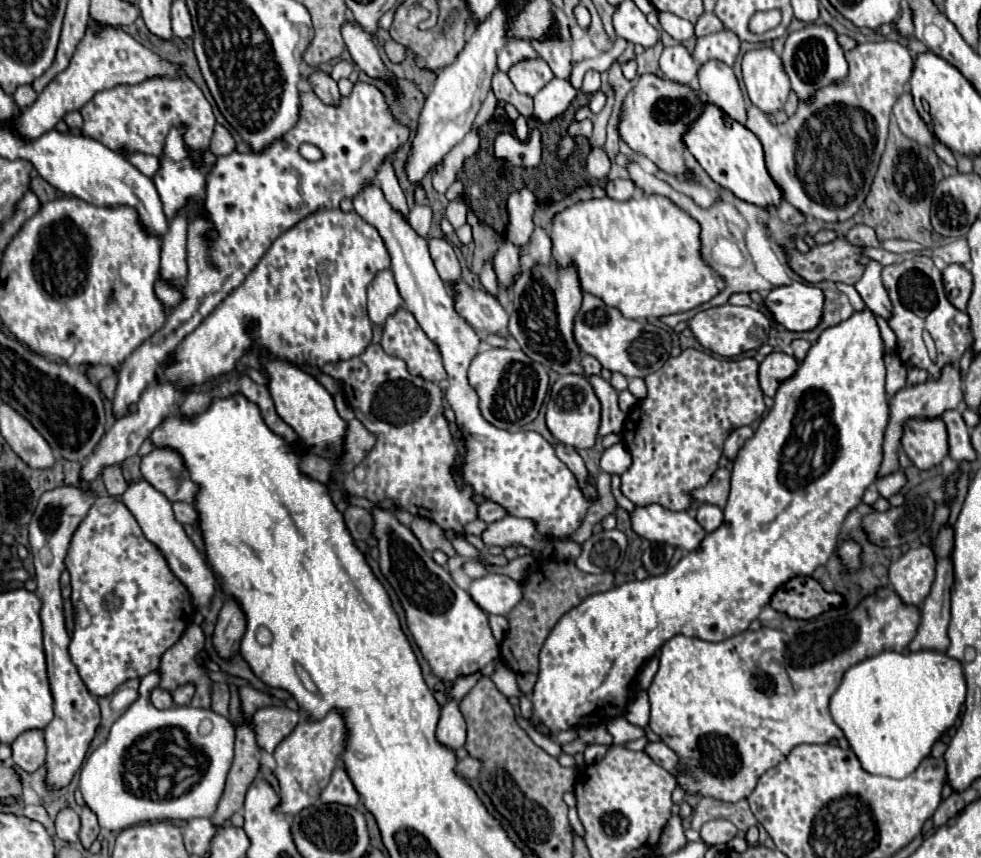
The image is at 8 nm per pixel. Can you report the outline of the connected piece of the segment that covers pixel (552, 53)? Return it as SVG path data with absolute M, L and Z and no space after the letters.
M558 25L552 27L552 35L546 41L532 41L538 55L550 65L554 77L568 79L572 73L572 55L570 55L570 43L560 35Z

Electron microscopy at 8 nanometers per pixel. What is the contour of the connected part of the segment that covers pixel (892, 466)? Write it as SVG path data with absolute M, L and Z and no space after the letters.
M948 365L948 367L942 369L940 381L926 381L926 383L920 383L920 385L914 385L914 387L904 387L890 399L890 421L888 421L886 437L884 437L884 461L880 465L878 477L890 475L890 473L900 469L898 449L900 449L900 439L902 439L902 433L904 433L904 423L908 419L936 419L936 417L942 417L944 411L956 409L958 403L962 401L960 385L962 385L960 371L952 365Z

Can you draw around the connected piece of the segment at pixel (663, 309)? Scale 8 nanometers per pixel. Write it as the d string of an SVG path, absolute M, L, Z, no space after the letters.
M640 195L628 201L616 201L612 197L578 201L554 217L550 237L556 263L568 265L574 261L582 289L620 309L628 319L646 321L684 313L708 303L720 293L722 279L704 263L700 251L700 223L662 195Z

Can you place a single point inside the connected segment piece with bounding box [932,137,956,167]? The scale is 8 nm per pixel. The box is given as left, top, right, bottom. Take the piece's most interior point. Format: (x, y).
(944, 153)

